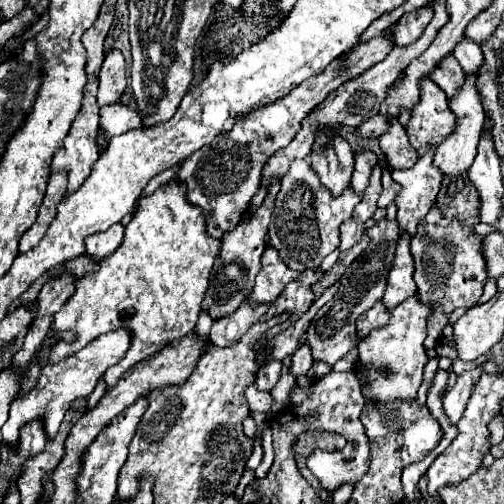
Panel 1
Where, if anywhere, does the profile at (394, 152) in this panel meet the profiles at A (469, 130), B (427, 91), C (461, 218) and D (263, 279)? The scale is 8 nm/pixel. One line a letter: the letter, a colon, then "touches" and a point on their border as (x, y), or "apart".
A: apart
B: touches (410, 142)
C: apart
D: apart

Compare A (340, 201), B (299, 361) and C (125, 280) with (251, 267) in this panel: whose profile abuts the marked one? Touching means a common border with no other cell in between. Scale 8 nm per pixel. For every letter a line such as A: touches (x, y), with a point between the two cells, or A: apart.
A: touches (272, 211)
B: apart
C: touches (210, 274)

